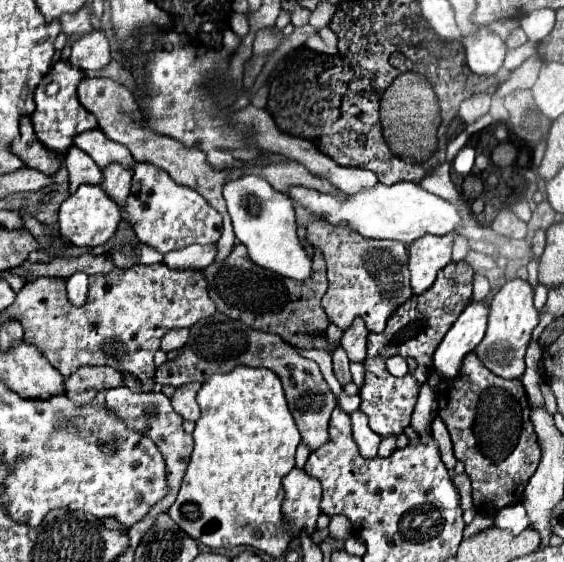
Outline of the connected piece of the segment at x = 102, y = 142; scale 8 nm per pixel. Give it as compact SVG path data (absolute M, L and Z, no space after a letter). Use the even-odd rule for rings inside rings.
M94 128L94 130L88 130L84 134L78 134L76 140L74 140L74 146L82 148L86 154L90 154L92 160L100 168L106 168L110 162L124 164L126 168L134 164L134 158L130 156L130 152L122 144L110 140L100 128Z

